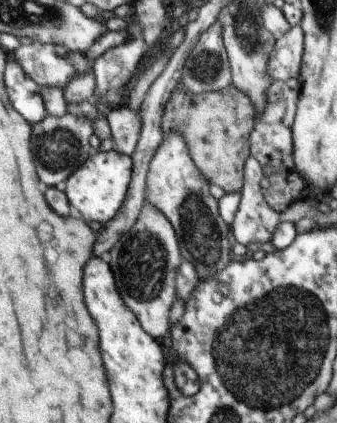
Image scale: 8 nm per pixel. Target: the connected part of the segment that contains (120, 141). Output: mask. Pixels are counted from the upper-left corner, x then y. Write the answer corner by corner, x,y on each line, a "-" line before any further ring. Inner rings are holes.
127,106
113,108
106,114
106,120
114,143
114,150
131,156
140,136
141,118
138,116
138,111
134,112

